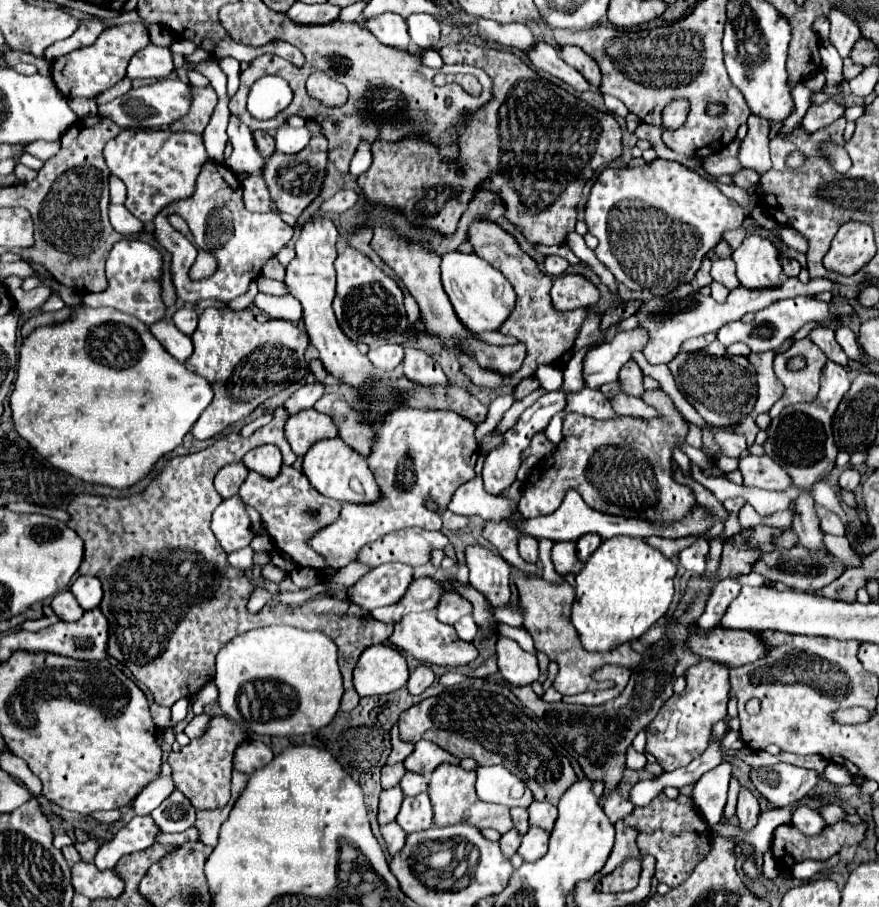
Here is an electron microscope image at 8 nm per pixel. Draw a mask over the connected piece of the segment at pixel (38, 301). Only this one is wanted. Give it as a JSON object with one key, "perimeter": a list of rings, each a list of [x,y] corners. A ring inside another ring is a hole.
{"perimeter":[[[38,286],[38,288],[34,288],[34,290],[16,290],[16,292],[12,292],[12,296],[14,296],[14,306],[18,308],[18,310],[22,310],[22,312],[32,312],[32,310],[38,310],[38,308],[42,308],[42,304],[48,300],[48,296],[50,296],[50,288],[48,286]]]}

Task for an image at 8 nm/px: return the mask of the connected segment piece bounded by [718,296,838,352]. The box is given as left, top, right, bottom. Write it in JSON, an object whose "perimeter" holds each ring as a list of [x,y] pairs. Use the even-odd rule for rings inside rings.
{"perimeter":[[[796,296],[796,298],[786,298],[786,300],[780,300],[780,302],[774,302],[768,308],[760,310],[750,324],[730,322],[728,326],[722,326],[718,330],[718,340],[724,346],[730,346],[734,342],[746,342],[752,352],[766,352],[766,350],[780,348],[788,338],[792,338],[808,322],[832,324],[836,320],[838,320],[838,316],[830,310],[828,302],[822,302],[814,296]]]}

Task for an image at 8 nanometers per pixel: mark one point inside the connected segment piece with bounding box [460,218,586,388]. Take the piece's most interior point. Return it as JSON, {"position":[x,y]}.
{"position":[547,333]}

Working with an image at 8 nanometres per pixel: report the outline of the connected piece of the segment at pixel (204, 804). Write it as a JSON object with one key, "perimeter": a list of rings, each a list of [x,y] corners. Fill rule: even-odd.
{"perimeter":[[[216,716],[210,720],[206,732],[178,752],[170,752],[168,764],[172,766],[172,780],[176,790],[190,798],[196,810],[214,810],[222,808],[230,800],[230,774],[232,774],[232,756],[240,742],[246,740],[246,730],[236,726],[230,718]]]}

